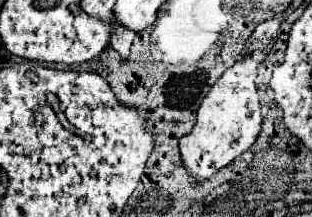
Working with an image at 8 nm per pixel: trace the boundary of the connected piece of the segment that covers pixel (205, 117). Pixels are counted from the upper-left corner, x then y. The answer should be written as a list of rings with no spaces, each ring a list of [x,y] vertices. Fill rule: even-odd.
[[[245,50],[245,54],[231,68],[227,68],[223,76],[211,86],[199,106],[195,128],[191,130],[191,134],[179,140],[183,164],[199,182],[225,168],[229,162],[249,150],[249,146],[260,133],[261,105],[255,88],[255,78],[257,66],[259,62],[263,62],[263,58],[265,52]]]

